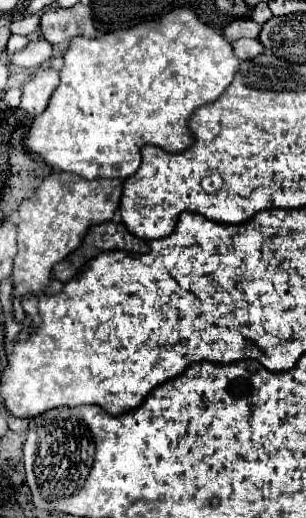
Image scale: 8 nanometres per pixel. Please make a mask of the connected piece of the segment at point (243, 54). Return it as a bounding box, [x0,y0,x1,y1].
[232,39,264,61]

